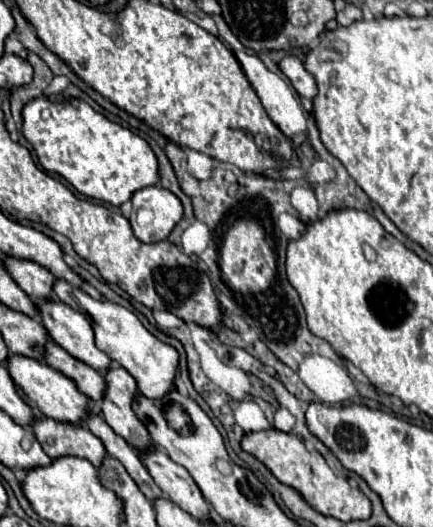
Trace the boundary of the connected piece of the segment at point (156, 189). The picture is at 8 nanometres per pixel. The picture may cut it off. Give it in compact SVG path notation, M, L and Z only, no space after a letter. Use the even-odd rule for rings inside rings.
M151 185L135 191L131 203L133 203L133 213L129 221L133 233L143 243L155 243L167 239L171 229L183 217L181 201L161 185ZM135 213L138 225L135 223Z

